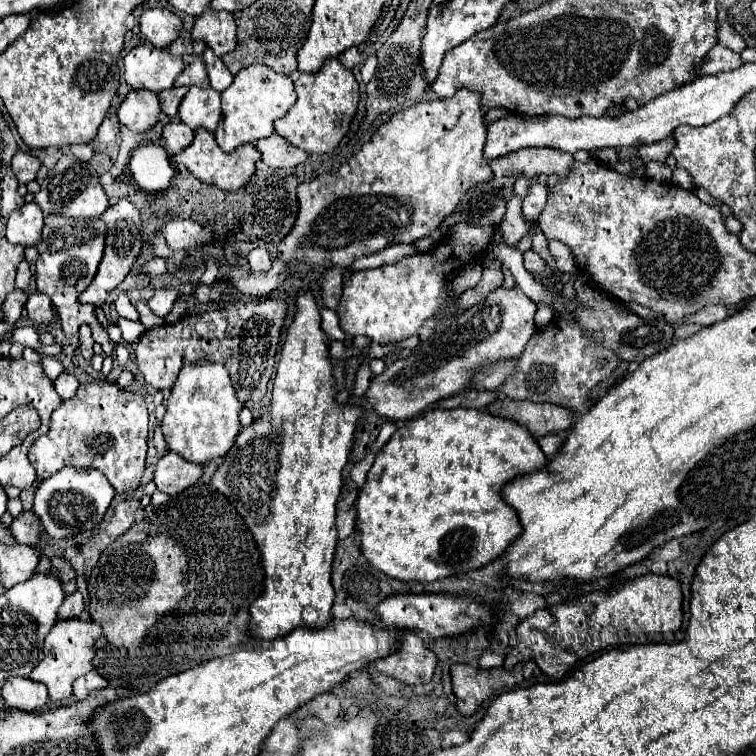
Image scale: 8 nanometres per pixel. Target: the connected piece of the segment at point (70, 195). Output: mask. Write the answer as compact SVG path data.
M62 156L52 170L52 176L40 186L40 192L34 196L34 202L42 208L42 212L48 214L62 214L68 218L98 218L108 208L108 198L98 182L98 174L84 166L84 162Z

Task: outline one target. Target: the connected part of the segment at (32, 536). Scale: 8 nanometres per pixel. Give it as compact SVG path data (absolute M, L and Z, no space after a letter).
M22 512L20 518L14 518L14 522L10 524L10 530L12 530L12 536L18 544L38 548L40 522L36 522L36 516L32 512Z

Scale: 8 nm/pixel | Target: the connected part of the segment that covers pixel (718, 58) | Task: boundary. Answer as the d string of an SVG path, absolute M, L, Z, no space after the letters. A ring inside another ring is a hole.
M716 44L708 54L706 54L706 60L696 66L696 78L700 76L706 76L706 74L718 74L718 72L728 72L728 70L736 70L742 66L742 60L736 52L732 52L730 48L722 46L722 44Z

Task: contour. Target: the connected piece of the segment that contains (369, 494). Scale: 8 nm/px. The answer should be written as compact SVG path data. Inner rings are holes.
M452 408L452 410L432 410L432 412L424 412L422 416L406 422L404 426L400 426L392 438L388 440L388 444L376 454L374 464L368 472L366 484L360 488L356 502L354 502L354 512L356 512L356 528L362 534L362 556L368 560L368 564L376 570L380 570L382 574L386 574L388 578L396 578L402 582L434 582L440 578L448 578L448 576L456 576L456 574L466 574L470 570L482 568L490 562L494 562L506 548L508 544L520 534L520 522L516 518L516 512L502 502L500 490L506 482L514 480L516 476L534 472L538 468L542 468L546 464L546 456L542 454L538 442L528 434L528 430L524 430L524 426L512 422L512 420L502 420L496 418L488 412L480 412L474 408Z

